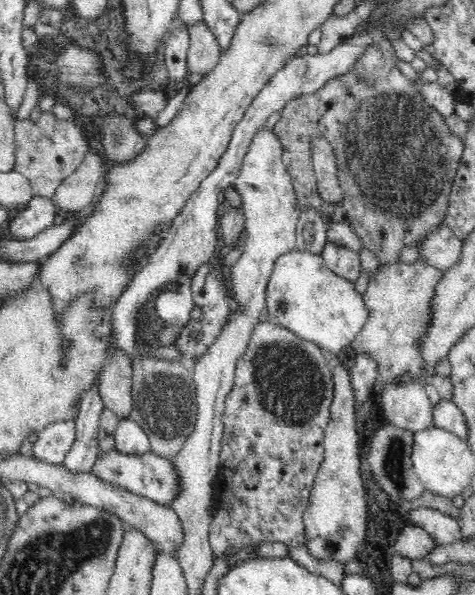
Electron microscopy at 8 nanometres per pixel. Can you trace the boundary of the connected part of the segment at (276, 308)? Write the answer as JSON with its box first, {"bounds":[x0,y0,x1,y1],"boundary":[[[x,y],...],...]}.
{"bounds":[265,250,370,355],"boundary":[[[297,250],[278,257],[266,290],[265,306],[265,319],[313,343],[326,355],[342,353],[370,318],[364,296],[352,280],[330,270],[320,254]]]}

